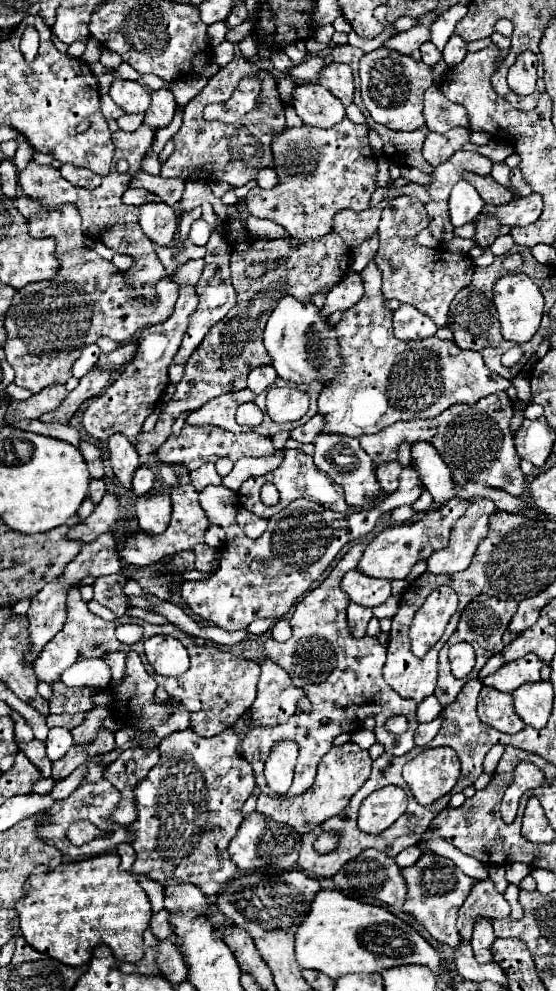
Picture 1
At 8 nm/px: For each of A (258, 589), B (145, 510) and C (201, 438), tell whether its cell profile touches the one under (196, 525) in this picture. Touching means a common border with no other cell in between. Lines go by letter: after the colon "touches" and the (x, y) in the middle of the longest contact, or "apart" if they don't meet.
A: touches (202, 508)
B: touches (169, 521)
C: touches (182, 464)

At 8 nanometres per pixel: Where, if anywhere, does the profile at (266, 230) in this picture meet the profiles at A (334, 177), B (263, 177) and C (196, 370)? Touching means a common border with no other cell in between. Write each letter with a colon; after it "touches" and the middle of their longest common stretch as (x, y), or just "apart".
A: touches (272, 221)
B: apart
C: touches (268, 239)

